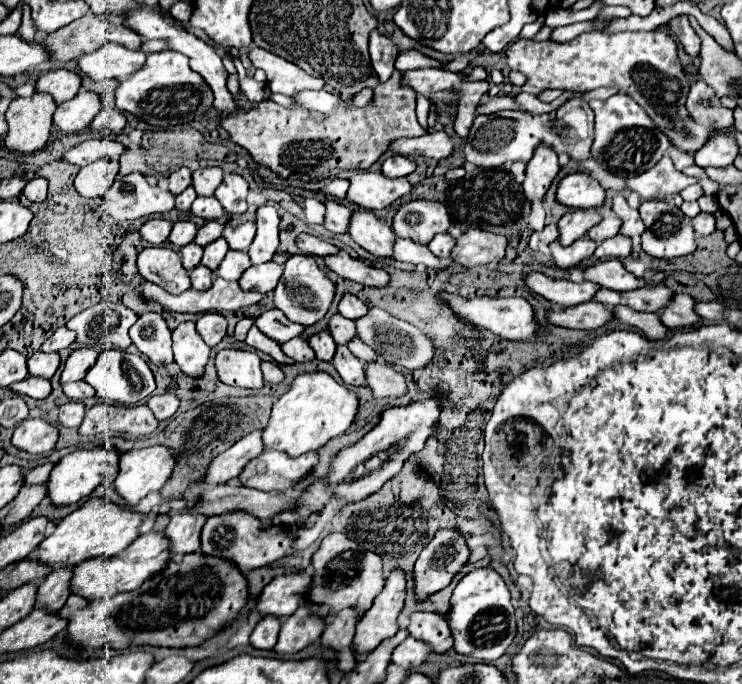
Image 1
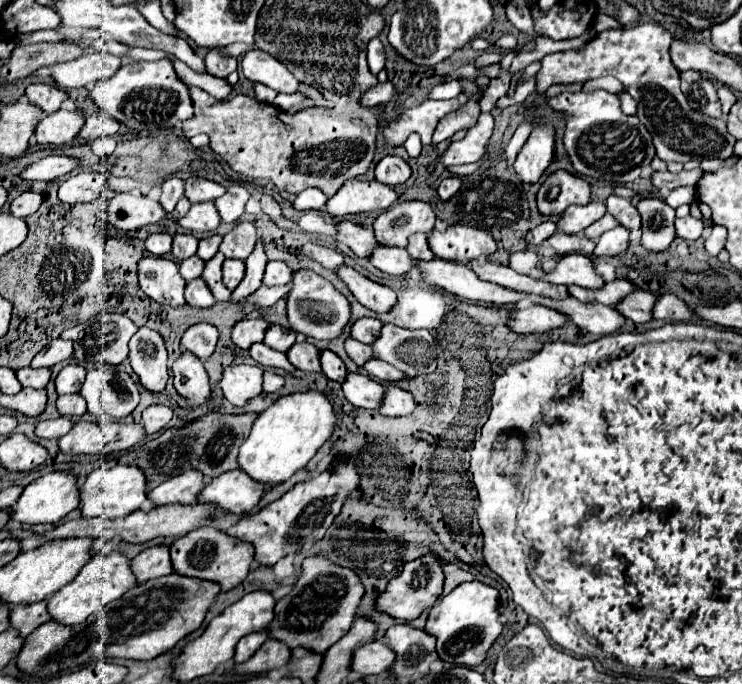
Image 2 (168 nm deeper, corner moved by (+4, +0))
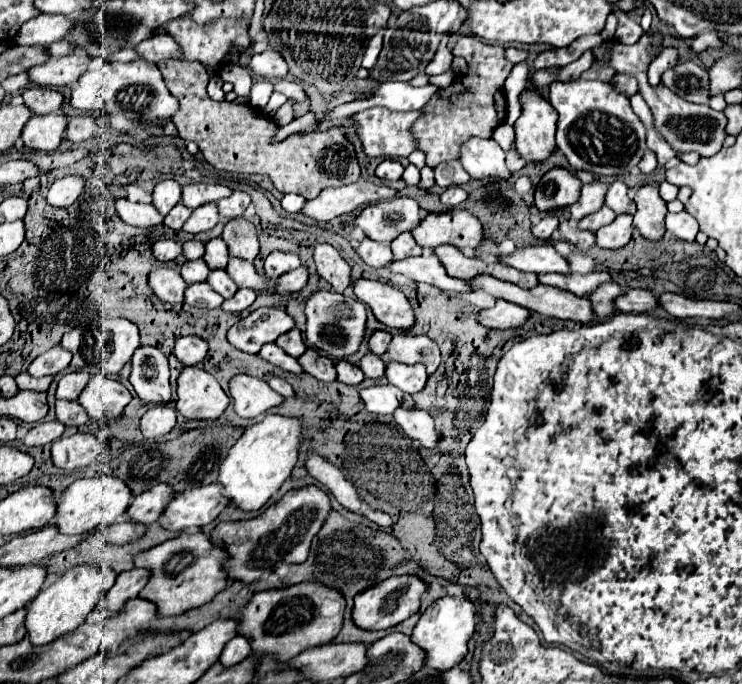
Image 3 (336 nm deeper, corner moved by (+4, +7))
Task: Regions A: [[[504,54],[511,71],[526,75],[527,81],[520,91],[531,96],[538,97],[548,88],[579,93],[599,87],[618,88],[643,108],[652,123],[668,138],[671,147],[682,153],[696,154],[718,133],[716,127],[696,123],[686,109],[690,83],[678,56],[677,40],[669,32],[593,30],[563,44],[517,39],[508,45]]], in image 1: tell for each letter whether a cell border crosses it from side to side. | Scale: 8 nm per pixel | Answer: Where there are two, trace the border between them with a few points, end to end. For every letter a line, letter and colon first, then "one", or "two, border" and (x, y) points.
A: one

